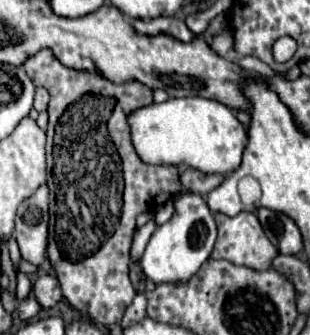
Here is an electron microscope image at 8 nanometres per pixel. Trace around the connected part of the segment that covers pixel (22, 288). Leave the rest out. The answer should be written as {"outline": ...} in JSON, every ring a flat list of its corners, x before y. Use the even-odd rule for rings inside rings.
{"outline":[[18,272,16,276,16,296,20,302,26,300,31,292,32,286,28,276]]}

